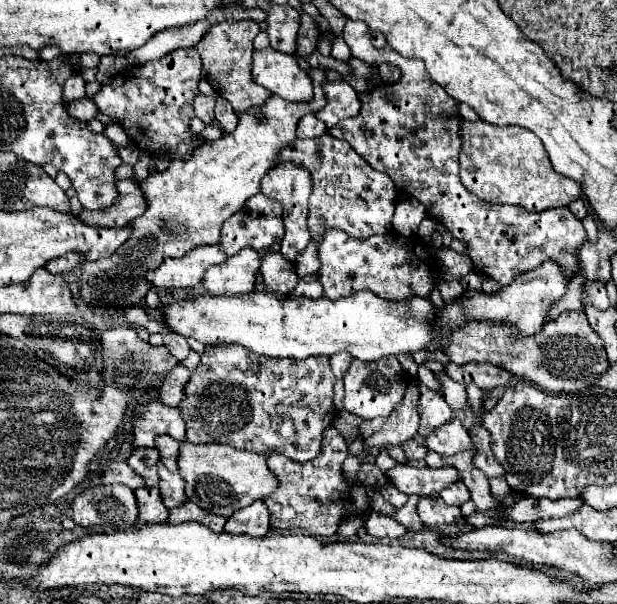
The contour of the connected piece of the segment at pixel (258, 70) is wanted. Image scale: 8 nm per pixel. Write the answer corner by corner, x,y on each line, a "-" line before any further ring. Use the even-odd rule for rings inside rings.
270,47
254,51
252,77
258,85
286,101
300,103
312,99
312,79
298,67
294,55

